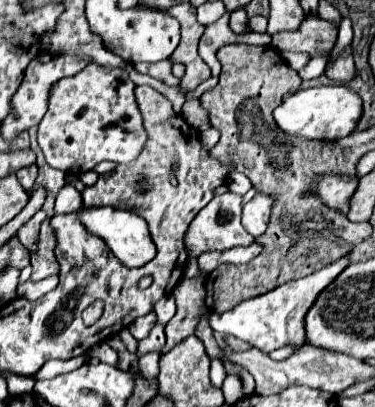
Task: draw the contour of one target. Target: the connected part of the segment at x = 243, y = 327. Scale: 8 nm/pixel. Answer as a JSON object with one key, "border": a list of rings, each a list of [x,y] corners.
{"border":[[[341,258],[337,260],[335,264],[329,264],[301,280],[293,280],[289,284],[281,284],[261,296],[255,296],[255,298],[249,298],[241,304],[237,304],[233,310],[227,310],[223,314],[219,312],[209,312],[209,324],[213,330],[221,332],[221,334],[233,334],[245,342],[249,342],[251,346],[259,348],[265,346],[265,352],[269,350],[275,350],[275,348],[281,348],[281,346],[293,346],[295,350],[299,350],[305,342],[305,330],[303,330],[303,318],[305,318],[305,312],[309,310],[309,306],[315,302],[317,294],[329,286],[337,274],[341,274],[341,270],[347,266],[347,258]]]}

